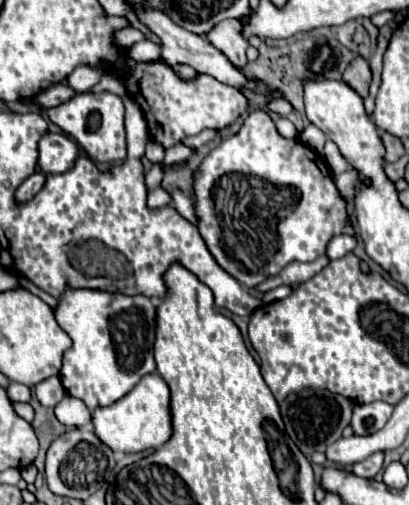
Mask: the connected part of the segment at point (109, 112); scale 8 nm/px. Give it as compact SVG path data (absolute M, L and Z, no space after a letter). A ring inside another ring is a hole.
M99 92L99 94L79 94L67 104L47 110L49 118L69 136L73 136L83 150L89 152L93 160L113 162L125 158L125 128L123 128L123 102L117 94Z

